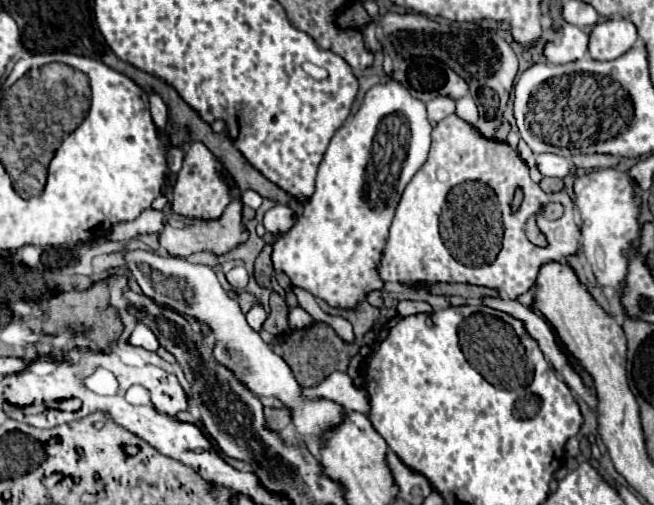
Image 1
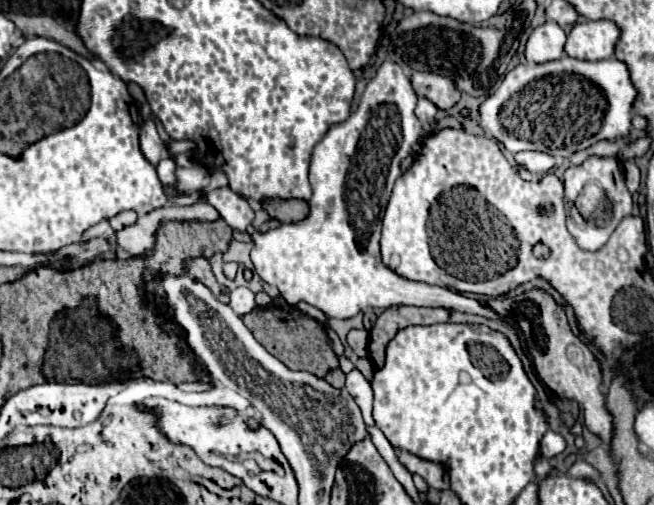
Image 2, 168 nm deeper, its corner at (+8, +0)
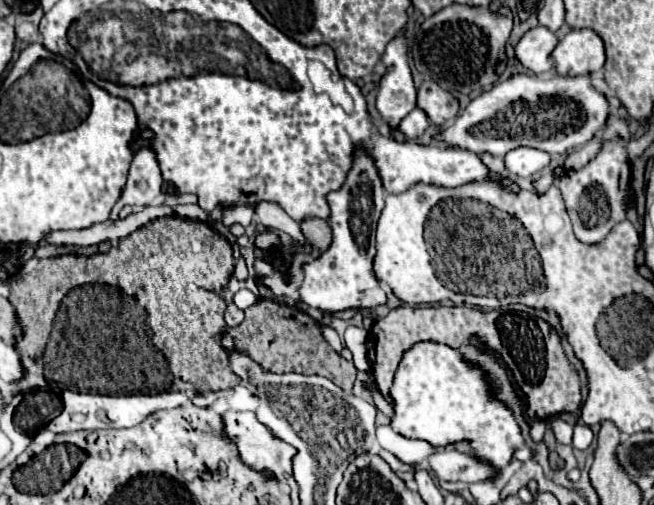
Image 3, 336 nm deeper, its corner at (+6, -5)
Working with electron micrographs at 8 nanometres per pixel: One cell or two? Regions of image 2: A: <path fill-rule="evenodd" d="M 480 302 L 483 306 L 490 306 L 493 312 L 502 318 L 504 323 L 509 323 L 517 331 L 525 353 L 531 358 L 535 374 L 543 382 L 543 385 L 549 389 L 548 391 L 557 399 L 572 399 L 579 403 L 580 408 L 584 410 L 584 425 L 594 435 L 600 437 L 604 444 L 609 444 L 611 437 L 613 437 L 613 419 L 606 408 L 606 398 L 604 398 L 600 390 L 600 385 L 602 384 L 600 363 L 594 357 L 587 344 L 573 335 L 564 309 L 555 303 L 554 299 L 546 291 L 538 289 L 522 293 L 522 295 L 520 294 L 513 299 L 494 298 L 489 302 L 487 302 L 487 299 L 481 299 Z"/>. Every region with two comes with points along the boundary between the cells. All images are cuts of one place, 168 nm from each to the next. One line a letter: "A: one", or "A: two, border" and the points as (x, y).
A: one

